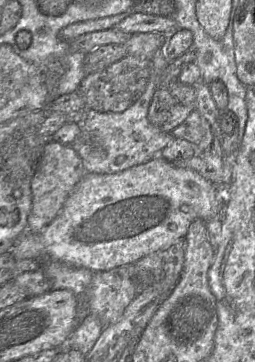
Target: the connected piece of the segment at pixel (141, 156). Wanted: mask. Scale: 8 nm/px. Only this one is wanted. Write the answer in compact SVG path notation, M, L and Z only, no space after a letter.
M151 78L141 96L126 110L118 113L86 111L80 123L80 133L70 145L82 160L86 174L114 174L148 162L159 156L174 137L153 126L148 120L148 110L156 90L156 79Z

